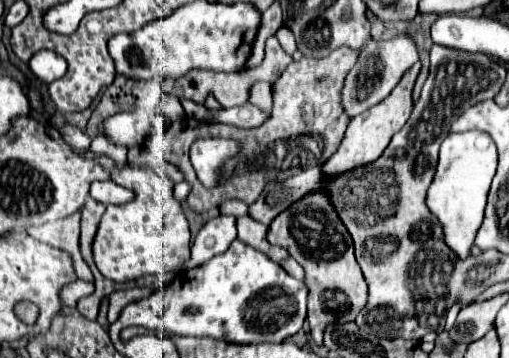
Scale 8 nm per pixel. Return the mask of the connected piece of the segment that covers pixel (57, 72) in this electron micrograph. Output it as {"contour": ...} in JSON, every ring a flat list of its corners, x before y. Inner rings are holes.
{"contour":[[40,50,40,52,36,52,30,58,28,66,30,66,30,72,40,82,46,82,46,84,50,84,52,80,62,78,66,74,66,68,68,68,66,60,60,54,52,52,52,50]]}

